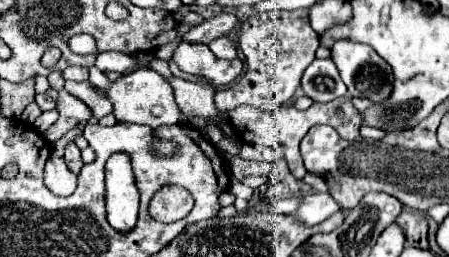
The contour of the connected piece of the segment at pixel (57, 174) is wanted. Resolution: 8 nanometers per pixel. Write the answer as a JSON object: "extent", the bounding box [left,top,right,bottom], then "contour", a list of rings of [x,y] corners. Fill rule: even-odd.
{"extent":[44,155,76,197],"contour":[[[50,155],[46,161],[46,171],[44,171],[44,183],[46,187],[60,197],[68,197],[76,189],[76,175],[68,171],[66,163],[58,155]]]}

